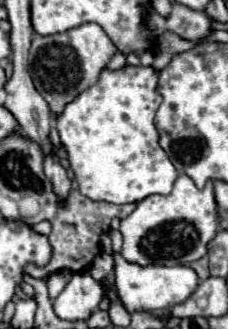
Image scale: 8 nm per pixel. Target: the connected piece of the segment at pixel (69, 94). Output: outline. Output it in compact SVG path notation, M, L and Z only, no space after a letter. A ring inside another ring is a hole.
M82 24L62 34L52 36L34 36L30 46L28 70L34 80L36 90L46 98L52 116L62 114L66 102L72 102L82 90L88 90L98 82L98 74L106 68L110 58L116 54L116 46L108 40L104 30L98 24Z

